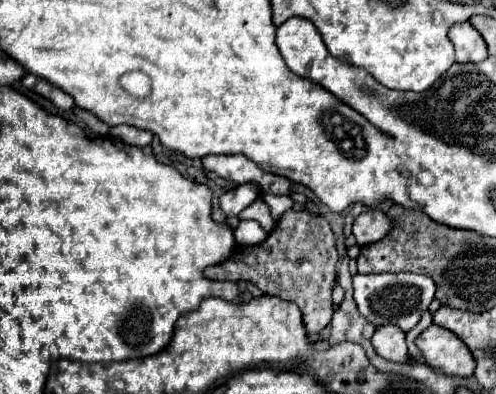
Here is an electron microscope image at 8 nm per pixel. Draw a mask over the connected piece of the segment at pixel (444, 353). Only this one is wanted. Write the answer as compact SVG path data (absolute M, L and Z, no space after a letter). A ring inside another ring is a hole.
M429 325L417 339L415 345L425 359L425 363L445 375L471 377L475 371L475 361L469 347L451 331Z

